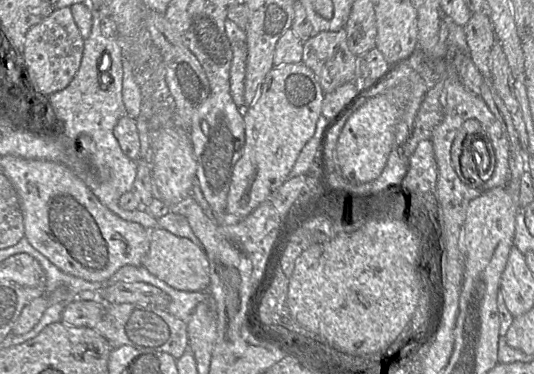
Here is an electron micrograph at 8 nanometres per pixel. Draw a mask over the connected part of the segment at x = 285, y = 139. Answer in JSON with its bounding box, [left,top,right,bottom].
[224,63,325,225]

